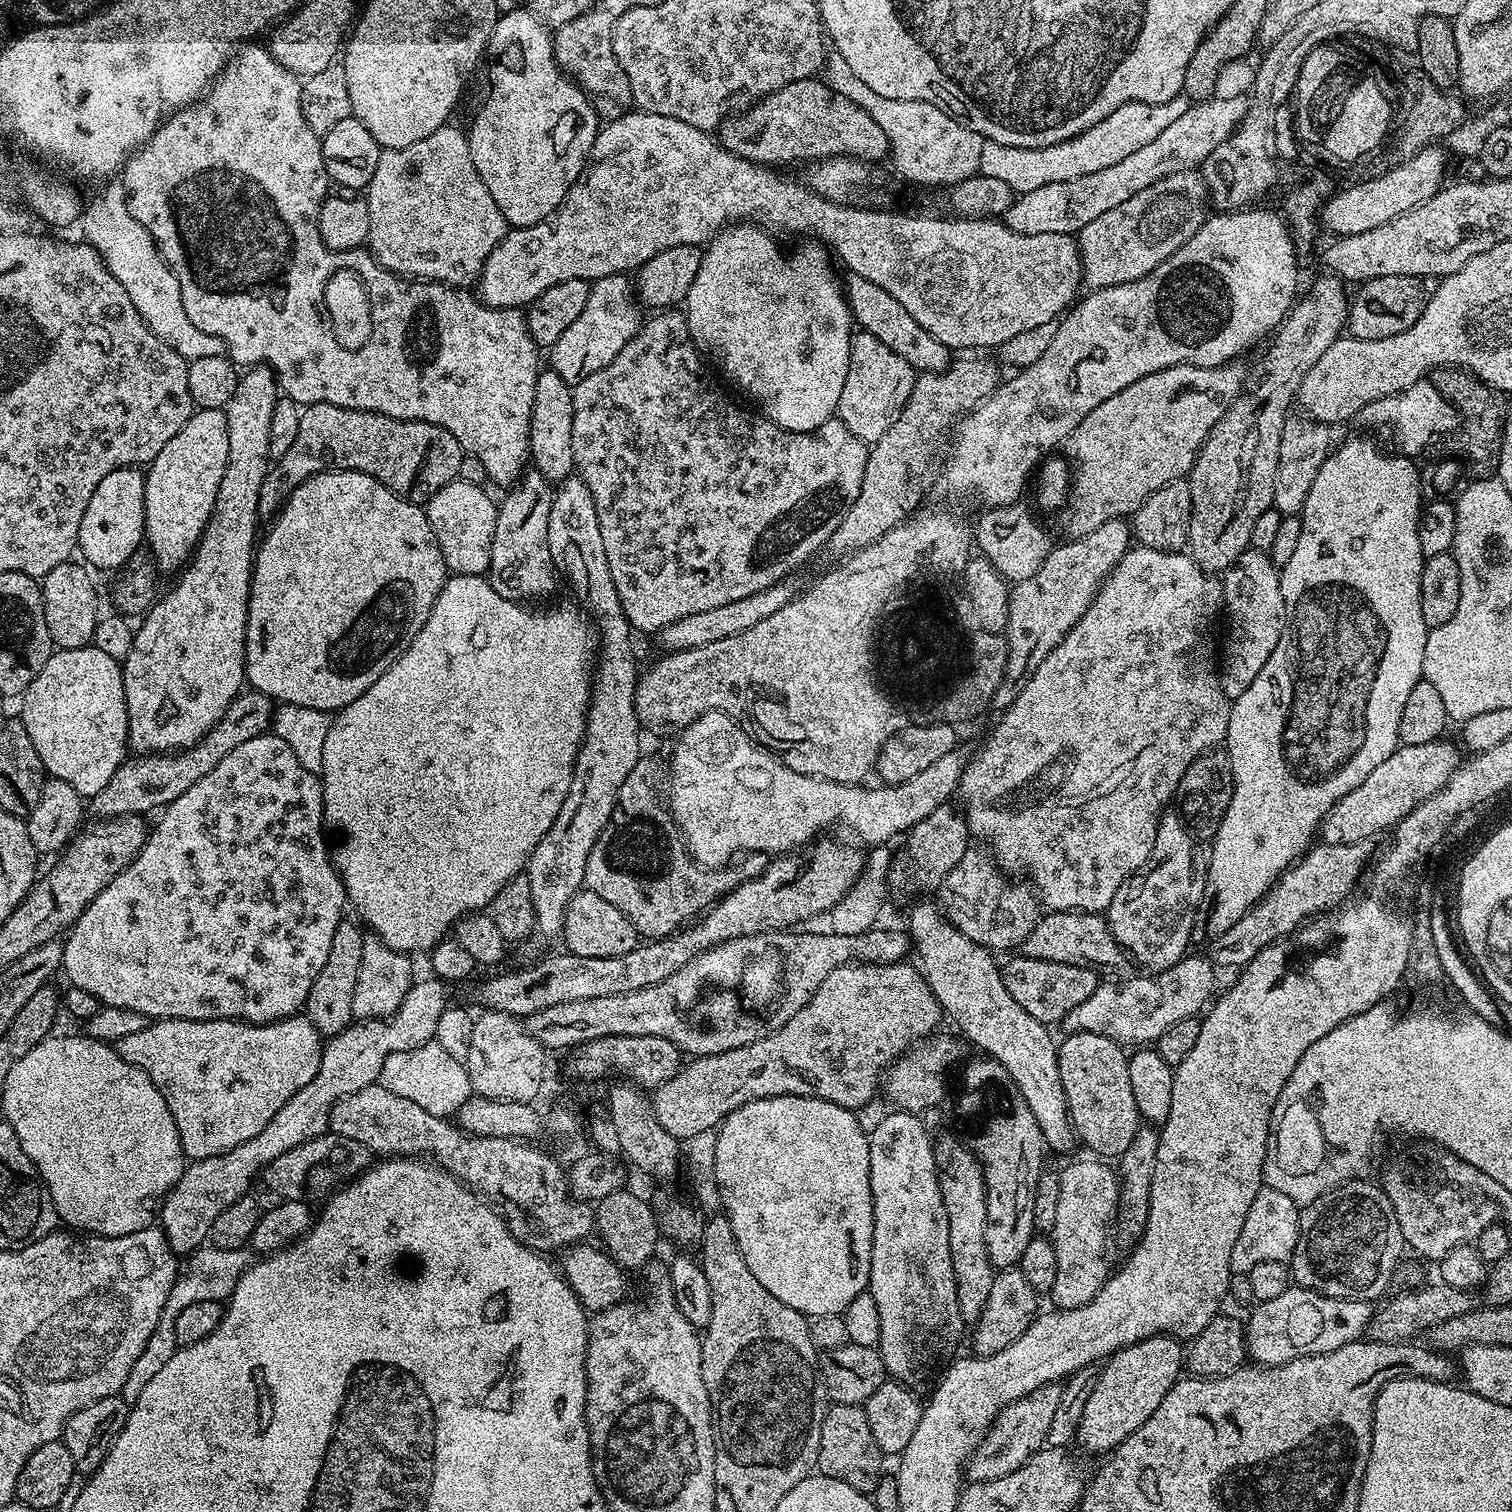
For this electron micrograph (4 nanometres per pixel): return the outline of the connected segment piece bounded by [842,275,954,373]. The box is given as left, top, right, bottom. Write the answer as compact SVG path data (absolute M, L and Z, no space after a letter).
M849 275L843 281L842 287L845 296L848 297L848 308L852 311L852 319L863 331L874 334L878 342L883 342L885 346L890 346L898 358L906 358L910 366L925 372L944 372L949 364L953 363L953 349L947 348L934 334L922 330L914 318L910 318L910 313L905 310L895 298L890 298L882 286L874 286L874 282L868 281L861 276Z

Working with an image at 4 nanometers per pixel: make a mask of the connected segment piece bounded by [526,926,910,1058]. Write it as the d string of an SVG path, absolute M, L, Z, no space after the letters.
M877 926L862 934L834 934L831 930L824 930L824 933L804 931L808 930L759 932L727 940L698 954L690 962L686 962L682 970L670 974L670 978L654 986L646 986L630 994L562 1002L560 1006L550 1006L527 1017L526 1027L532 1037L548 1050L572 1050L588 1040L606 1036L653 1035L657 1038L666 1038L681 1054L687 1054L692 1058L722 1054L726 1050L758 1042L786 1022L790 1022L790 1018L794 1018L794 1014L798 1014L798 1010L802 1010L802 1006L806 1006L806 1002L814 998L814 990L822 986L823 980L832 971L838 970L838 966L854 963L899 964L907 957L904 955L910 952L910 937L907 931L900 929L899 932L896 928Z

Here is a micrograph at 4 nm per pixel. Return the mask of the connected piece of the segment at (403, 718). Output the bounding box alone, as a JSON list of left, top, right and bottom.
[318,575,594,954]

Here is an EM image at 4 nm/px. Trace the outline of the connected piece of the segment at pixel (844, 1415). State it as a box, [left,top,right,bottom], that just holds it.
[816,1404,885,1494]

